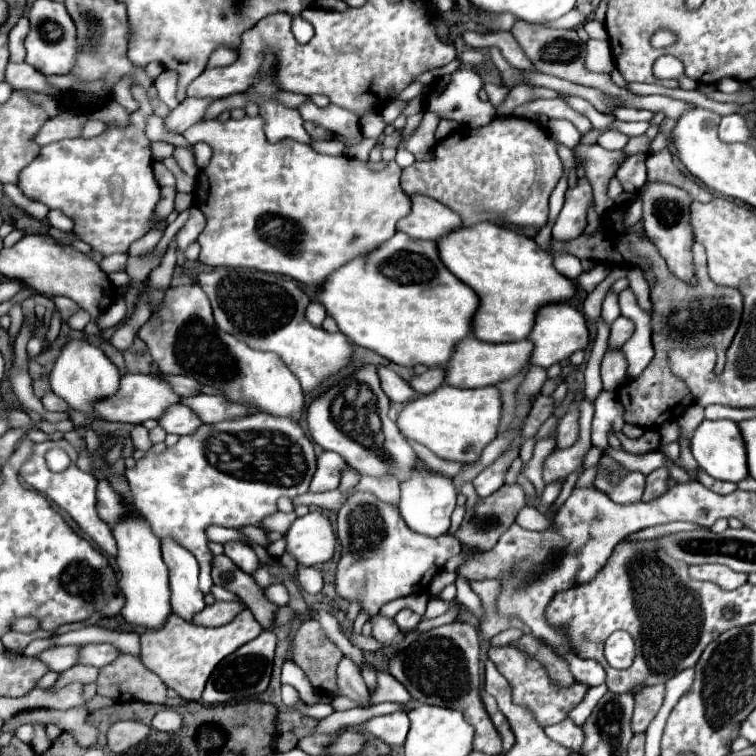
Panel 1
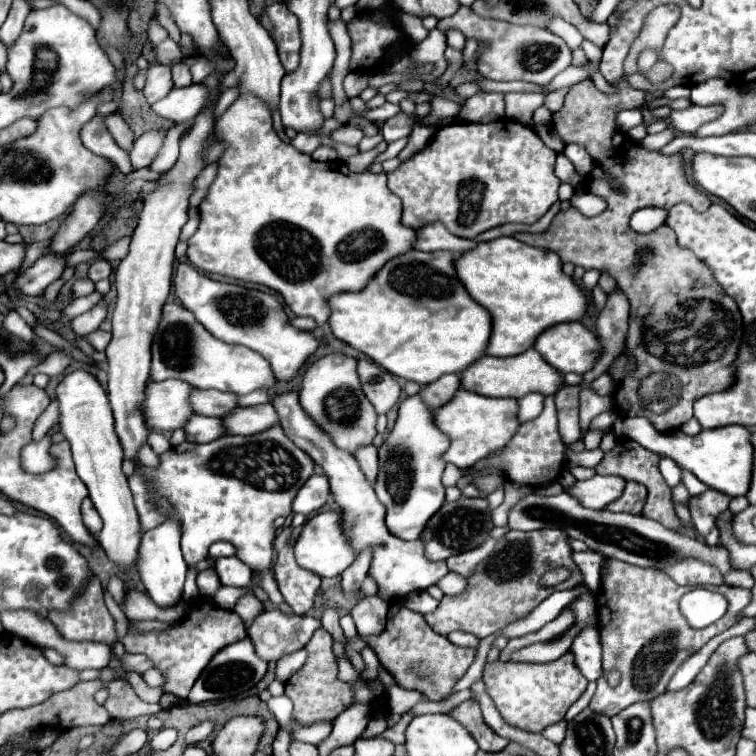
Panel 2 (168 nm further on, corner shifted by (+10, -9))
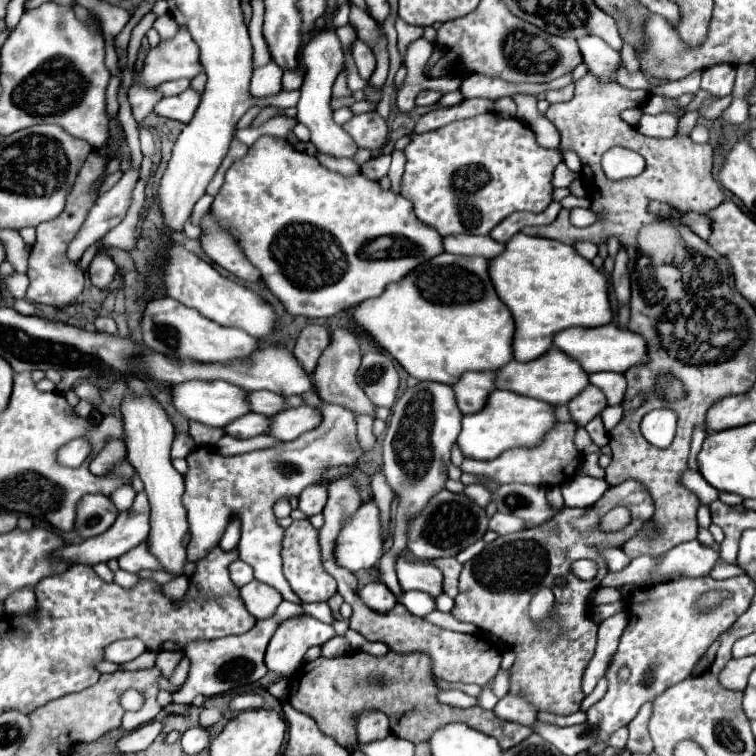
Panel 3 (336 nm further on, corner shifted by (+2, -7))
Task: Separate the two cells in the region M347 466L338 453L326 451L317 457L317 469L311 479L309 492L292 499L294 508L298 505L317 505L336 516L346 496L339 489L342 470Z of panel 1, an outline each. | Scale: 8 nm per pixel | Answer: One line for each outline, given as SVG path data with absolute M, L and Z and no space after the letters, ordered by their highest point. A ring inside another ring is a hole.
M326 451L317 457L317 469L311 479L309 493L325 493L339 488L342 470L347 466L338 453Z
M336 488L325 493L315 494L307 492L305 495L292 499L292 502L295 509L298 505L317 505L320 508L323 508L327 513L336 516L339 511L339 507L343 505L343 500L345 500L345 498L345 494L343 494L339 488Z

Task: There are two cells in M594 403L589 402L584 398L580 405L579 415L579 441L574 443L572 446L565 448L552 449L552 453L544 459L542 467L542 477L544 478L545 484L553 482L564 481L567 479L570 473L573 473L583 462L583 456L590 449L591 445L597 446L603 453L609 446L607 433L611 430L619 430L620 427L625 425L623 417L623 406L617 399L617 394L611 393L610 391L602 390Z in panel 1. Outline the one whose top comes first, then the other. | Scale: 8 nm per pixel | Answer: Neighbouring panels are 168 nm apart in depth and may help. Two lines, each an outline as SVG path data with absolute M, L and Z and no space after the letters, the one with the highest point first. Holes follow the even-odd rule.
M602 390L593 403L595 413L591 426L591 445L597 446L603 453L609 446L607 433L619 430L625 425L623 406L617 394Z
M584 398L580 405L579 441L572 446L552 449L552 453L544 459L542 477L545 484L564 481L583 462L583 456L591 446L591 426L595 407Z

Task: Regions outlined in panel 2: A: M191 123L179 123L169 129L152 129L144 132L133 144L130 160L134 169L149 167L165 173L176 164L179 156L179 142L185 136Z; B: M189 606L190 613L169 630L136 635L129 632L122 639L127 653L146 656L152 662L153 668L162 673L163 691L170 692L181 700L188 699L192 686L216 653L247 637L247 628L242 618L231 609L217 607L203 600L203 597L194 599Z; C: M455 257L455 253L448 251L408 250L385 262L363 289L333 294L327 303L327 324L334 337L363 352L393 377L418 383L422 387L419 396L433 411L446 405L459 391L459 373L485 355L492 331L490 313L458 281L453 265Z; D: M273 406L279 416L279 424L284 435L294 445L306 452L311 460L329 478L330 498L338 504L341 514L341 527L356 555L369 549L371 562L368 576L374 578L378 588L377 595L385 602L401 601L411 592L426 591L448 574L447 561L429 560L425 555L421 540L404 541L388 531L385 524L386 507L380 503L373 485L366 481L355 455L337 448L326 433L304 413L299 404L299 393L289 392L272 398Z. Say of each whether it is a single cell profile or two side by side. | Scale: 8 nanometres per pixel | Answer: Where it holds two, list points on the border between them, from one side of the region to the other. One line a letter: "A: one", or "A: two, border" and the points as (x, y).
A: two, border (168, 129), (162, 145), (156, 152), (149, 167)
B: one
C: two, border (458, 374), (455, 372), (443, 373), (422, 387)
D: one

